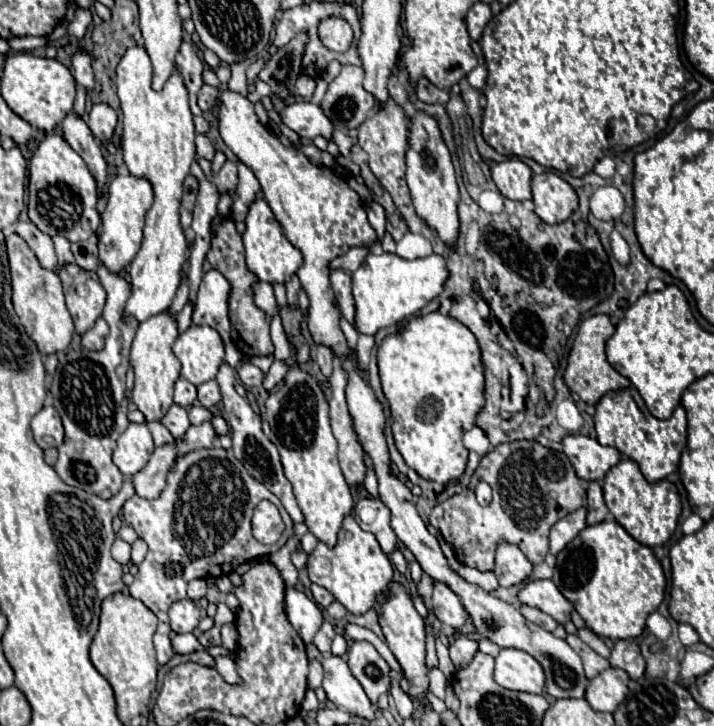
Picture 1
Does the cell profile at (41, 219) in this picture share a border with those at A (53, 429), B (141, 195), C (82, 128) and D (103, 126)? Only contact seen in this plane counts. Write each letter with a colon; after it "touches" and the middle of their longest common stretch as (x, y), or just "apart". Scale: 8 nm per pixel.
A: apart
B: touches (100, 224)
C: touches (89, 171)
D: apart

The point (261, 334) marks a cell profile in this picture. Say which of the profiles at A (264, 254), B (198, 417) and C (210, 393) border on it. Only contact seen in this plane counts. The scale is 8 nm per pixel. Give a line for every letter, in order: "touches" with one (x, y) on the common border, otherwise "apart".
A: touches (250, 271)
B: apart
C: apart

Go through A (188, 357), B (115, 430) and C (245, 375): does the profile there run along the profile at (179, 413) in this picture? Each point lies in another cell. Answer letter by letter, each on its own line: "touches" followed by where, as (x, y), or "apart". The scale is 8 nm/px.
A: apart
B: apart
C: apart

